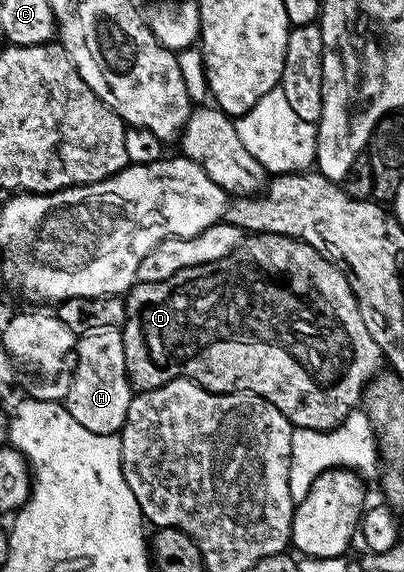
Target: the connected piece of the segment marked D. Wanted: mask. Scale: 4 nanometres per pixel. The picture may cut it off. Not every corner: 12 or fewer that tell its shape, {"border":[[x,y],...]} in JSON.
{"border":[[304,241],[125,293],[131,389],[251,392],[332,432],[384,364]]}

